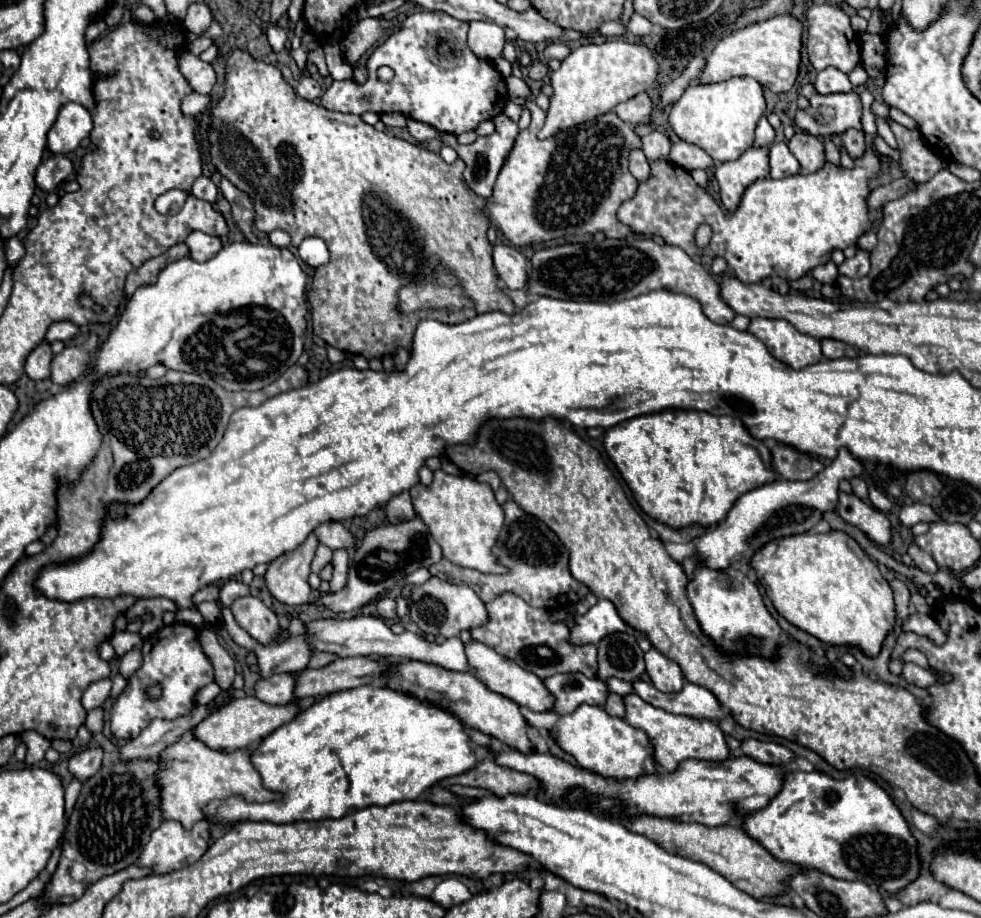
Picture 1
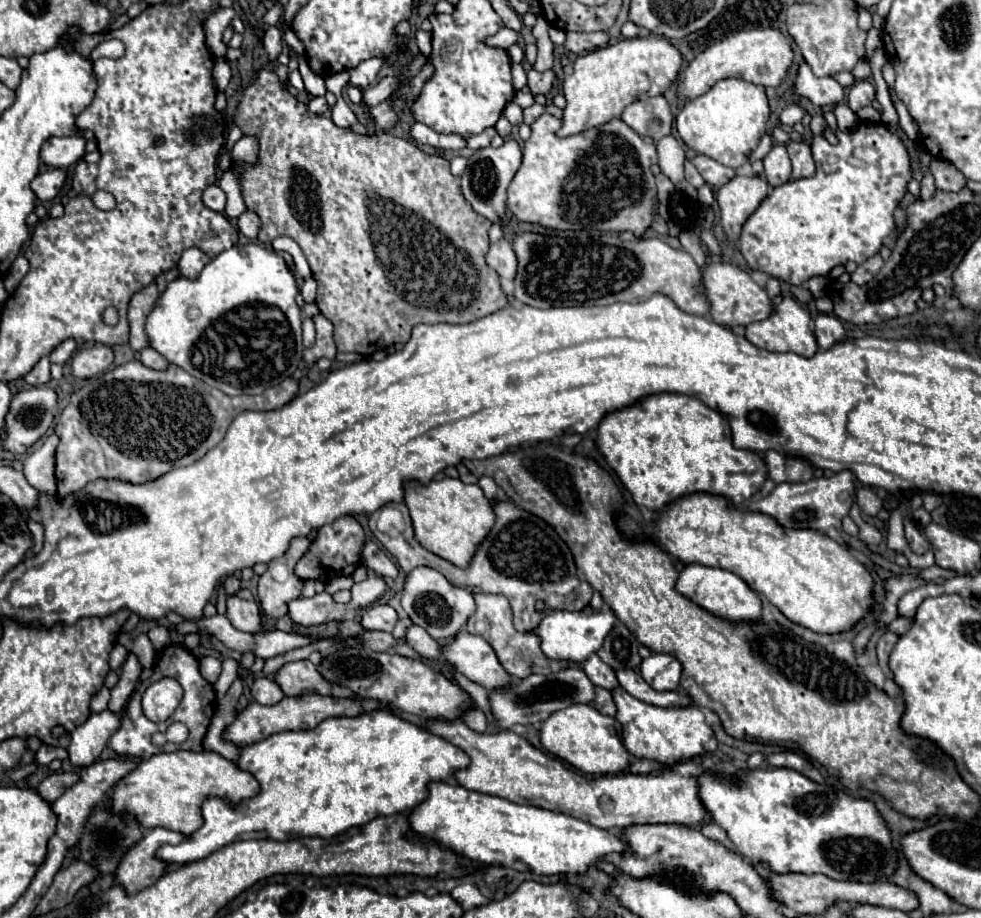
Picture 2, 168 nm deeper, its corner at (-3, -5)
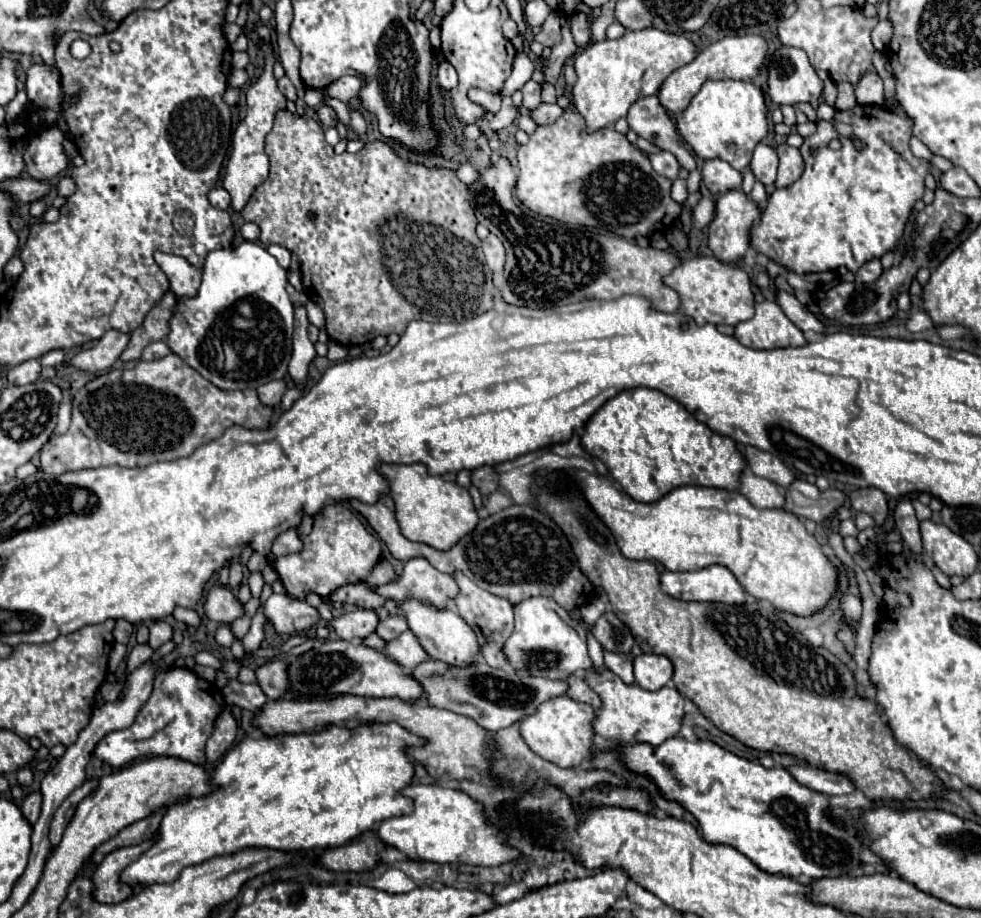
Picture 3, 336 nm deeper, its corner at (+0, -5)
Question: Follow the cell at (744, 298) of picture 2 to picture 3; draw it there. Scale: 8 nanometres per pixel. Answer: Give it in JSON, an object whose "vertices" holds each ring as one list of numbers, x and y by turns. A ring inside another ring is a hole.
{"vertices":[[715,257,685,259,667,277,663,277,663,283,677,291,683,313,687,317,695,319,697,325,703,325,703,323,737,325,737,323,753,317,755,301,753,301,753,293,751,293,749,275,735,265,717,261]]}

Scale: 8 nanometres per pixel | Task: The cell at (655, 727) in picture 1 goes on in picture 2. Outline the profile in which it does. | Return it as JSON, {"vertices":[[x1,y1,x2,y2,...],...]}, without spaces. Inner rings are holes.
{"vertices":[[622,687,614,689,612,697,618,707,616,719,622,725,624,745,638,759,650,759,662,765,676,765,678,761,702,757,706,753,704,745,714,737,714,731,704,723,704,715,698,705,662,709,632,697]]}

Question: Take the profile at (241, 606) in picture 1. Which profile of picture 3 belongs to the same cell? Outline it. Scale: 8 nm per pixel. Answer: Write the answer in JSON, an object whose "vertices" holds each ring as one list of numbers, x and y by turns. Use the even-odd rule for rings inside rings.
{"vertices":[[213,585,205,599,205,615,217,623,233,623,237,617,243,615,241,601,223,585]]}

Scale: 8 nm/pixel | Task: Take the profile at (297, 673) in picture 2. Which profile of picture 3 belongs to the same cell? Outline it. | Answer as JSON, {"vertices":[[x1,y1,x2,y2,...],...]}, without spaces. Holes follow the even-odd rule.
{"vertices":[[273,659,257,667,257,685,269,699,279,699,289,691,289,677,287,677,287,663,281,659]]}

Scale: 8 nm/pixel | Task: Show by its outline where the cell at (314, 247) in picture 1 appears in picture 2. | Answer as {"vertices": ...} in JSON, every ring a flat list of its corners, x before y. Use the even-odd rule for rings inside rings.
{"vertices":[[310,275,310,277,306,277,306,279,302,281,300,293,302,293,304,301,310,301,310,303,314,301,314,297,316,297,316,287,318,287,318,281,316,281,314,275]]}

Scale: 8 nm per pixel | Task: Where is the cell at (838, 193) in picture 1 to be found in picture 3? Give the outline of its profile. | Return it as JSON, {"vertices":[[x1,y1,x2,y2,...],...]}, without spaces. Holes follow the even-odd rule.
{"vertices":[[857,105,847,111,835,111,833,121,843,121,853,127,853,133,857,139,863,141,863,149,859,151,855,143,847,137,841,137,833,121,817,121,817,131,809,137,805,137,803,145,799,147,801,157,805,161,805,171,799,181,795,181,789,187,775,189,775,193,769,197,767,207,761,215,759,227,751,231,751,245,755,251,765,253,769,259,777,261,779,265,803,275,803,273,821,273,831,271,837,267,847,267,851,273,857,273,859,267,871,259,883,257,887,251,893,251,905,231,905,223,909,221,909,215,913,211,913,205,923,197,925,191,925,175,931,169,931,163,927,159,915,159,909,163,901,153,897,153,889,143,885,143,879,135,875,135,869,129,869,117,865,113,889,113,881,107,863,107],[831,139,841,141,839,151,831,151,827,145],[817,147,817,155,811,155,809,149]]}

